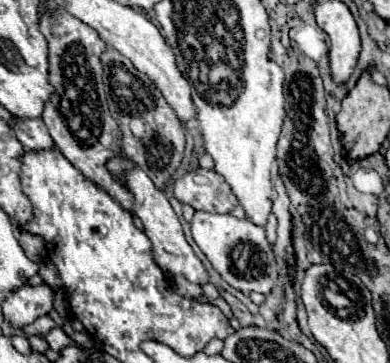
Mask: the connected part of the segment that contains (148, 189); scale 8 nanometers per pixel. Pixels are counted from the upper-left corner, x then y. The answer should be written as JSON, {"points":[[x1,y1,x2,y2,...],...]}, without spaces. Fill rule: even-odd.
{"points":[[126,157,122,159,110,159,106,163,108,171,118,177,124,173,124,181,128,185,128,189,134,193,134,215,142,221,144,225,144,231,146,231,146,237,152,241,152,247,154,247,154,261,158,263,158,267,166,273,166,275,184,275,188,281,192,283,198,283,198,285,204,285,210,281,202,261,196,257,196,253,192,251,192,247,188,245,186,237,184,237,184,231,182,231,182,225,180,225,180,219,178,215,174,213,172,205,168,203,164,191,156,189,154,183,150,181,150,177,132,161,128,161]]}

